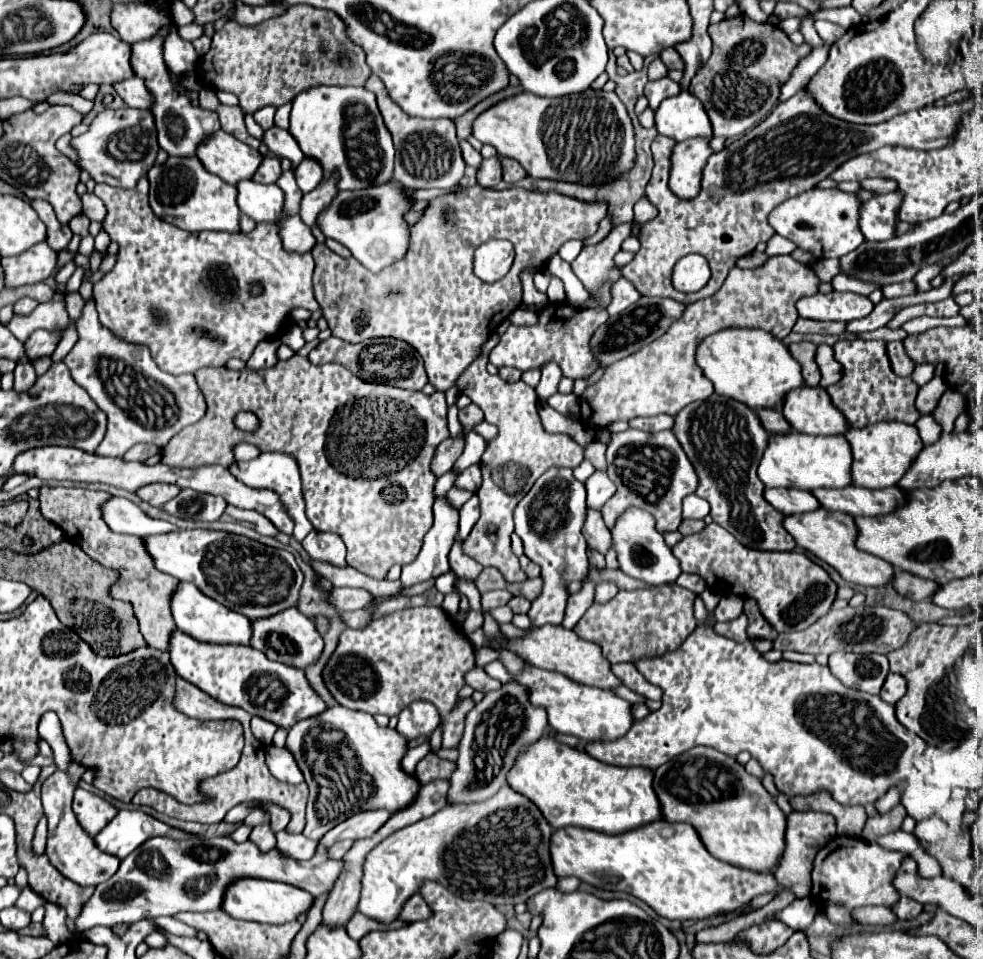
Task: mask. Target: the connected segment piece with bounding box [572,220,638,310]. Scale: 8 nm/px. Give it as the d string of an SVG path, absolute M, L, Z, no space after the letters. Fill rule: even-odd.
M636 220L618 224L602 242L584 246L578 258L572 262L572 272L580 278L584 288L598 300L600 308L604 310L612 302L612 286L622 276L614 256L620 252L620 244L632 234L636 224Z

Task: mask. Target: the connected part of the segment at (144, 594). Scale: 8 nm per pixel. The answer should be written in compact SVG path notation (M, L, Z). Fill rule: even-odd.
M40 488L40 512L46 520L60 526L68 540L78 544L92 560L100 562L106 568L116 568L120 572L120 580L112 586L112 596L124 602L132 602L134 614L140 622L140 632L150 648L168 650L172 630L176 630L172 612L170 612L170 596L172 590L180 584L176 578L162 574L156 570L152 556L148 554L144 540L140 536L126 536L108 530L108 524L102 518L102 505L108 502L108 492L94 492L86 488Z

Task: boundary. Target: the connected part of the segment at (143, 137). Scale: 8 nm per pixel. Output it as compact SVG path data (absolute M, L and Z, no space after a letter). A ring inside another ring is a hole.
M128 106L118 110L106 108L94 118L86 134L72 138L72 146L78 150L80 168L86 170L96 182L108 182L118 188L134 188L138 178L144 176L156 160L156 124L152 122L150 110Z

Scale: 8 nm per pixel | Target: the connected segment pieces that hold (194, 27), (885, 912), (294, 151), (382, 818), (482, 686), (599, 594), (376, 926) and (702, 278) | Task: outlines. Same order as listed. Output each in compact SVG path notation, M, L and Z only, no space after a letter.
M188 24L188 26L180 26L178 30L180 30L180 38L184 38L184 40L190 40L190 42L202 36L202 26L198 26L198 24Z
M866 906L866 908L858 908L852 912L852 916L860 922L860 924L880 924L880 926L888 926L894 924L898 918L896 914L892 914L890 908L884 906Z
M272 126L264 132L264 144L276 156L289 159L293 168L296 168L304 158L302 150L296 146L296 140L292 138L292 134L288 134L288 130L280 130L278 126Z
M370 810L370 812L360 812L360 814L354 814L350 816L348 820L340 822L338 826L334 826L324 838L324 846L332 846L340 840L360 840L360 838L370 838L374 836L390 818L390 812L388 810Z
M476 666L472 668L468 674L466 674L466 684L470 684L474 690L480 690L480 692L490 692L490 690L498 690L502 686L502 682L496 682L494 678L490 678L484 668Z
M612 582L598 584L598 586L596 586L596 594L594 594L594 604L610 602L610 598L614 598L616 592L618 592L618 588L616 588L616 584L612 584Z
M356 912L352 918L350 918L350 922L346 924L346 932L350 934L350 938L354 938L354 940L360 940L360 938L364 938L366 934L370 934L372 930L393 930L399 929L404 926L407 926L409 923L396 920L392 924L380 924L377 920L372 920L372 918L366 918L364 914L360 914L360 912Z
M688 254L673 267L672 284L676 290L690 293L700 290L710 278L708 260L700 254Z

